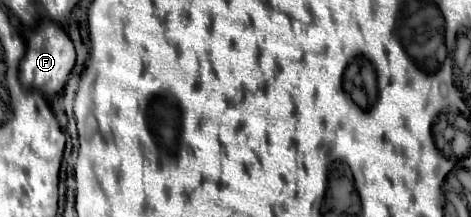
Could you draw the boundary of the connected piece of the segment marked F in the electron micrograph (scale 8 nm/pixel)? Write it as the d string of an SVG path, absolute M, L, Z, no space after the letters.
M39 23L39 27L35 27L35 31L27 39L25 57L19 63L19 81L29 89L41 91L45 97L53 97L65 87L73 63L75 49L63 27L59 27L57 23Z

